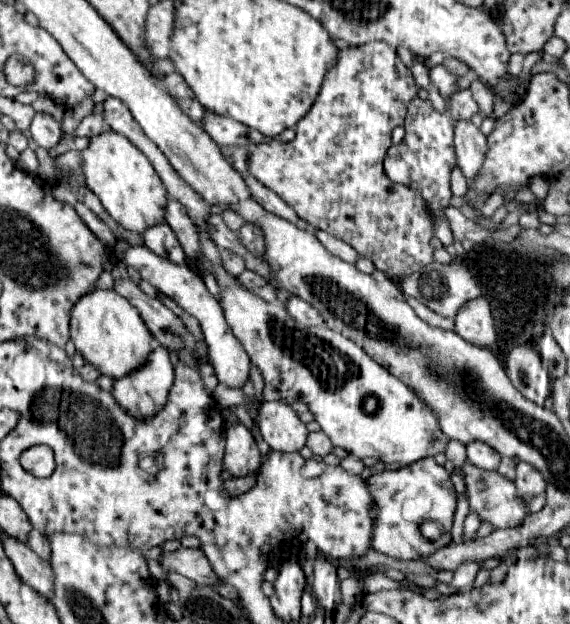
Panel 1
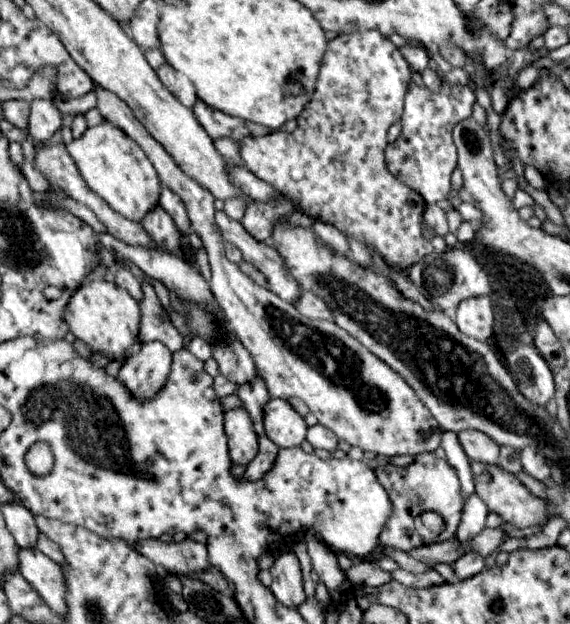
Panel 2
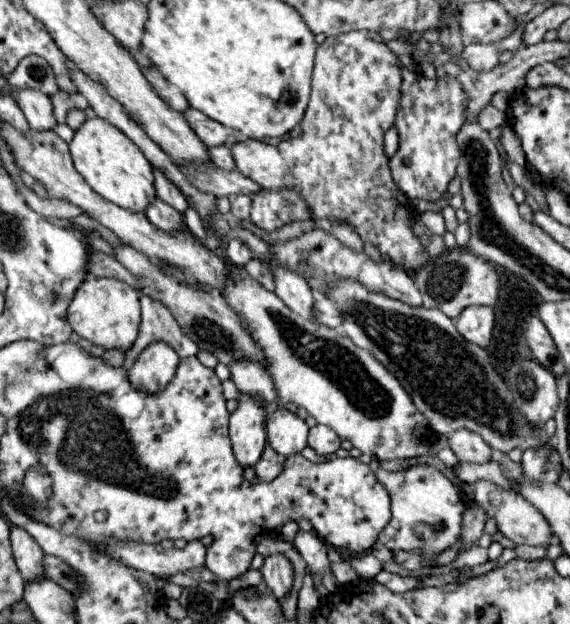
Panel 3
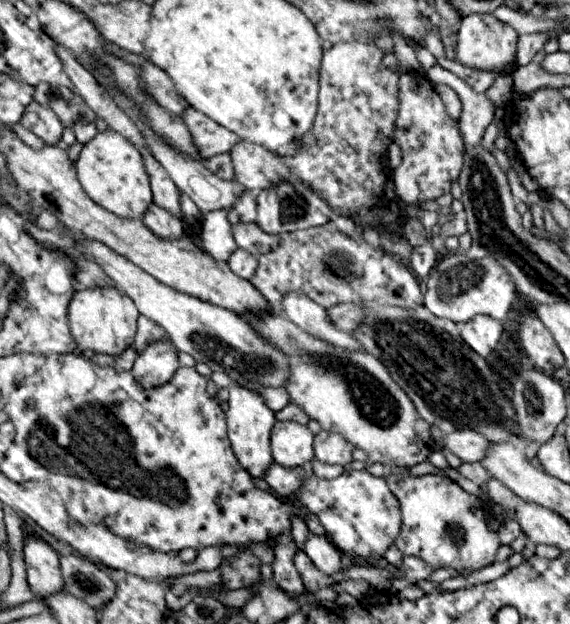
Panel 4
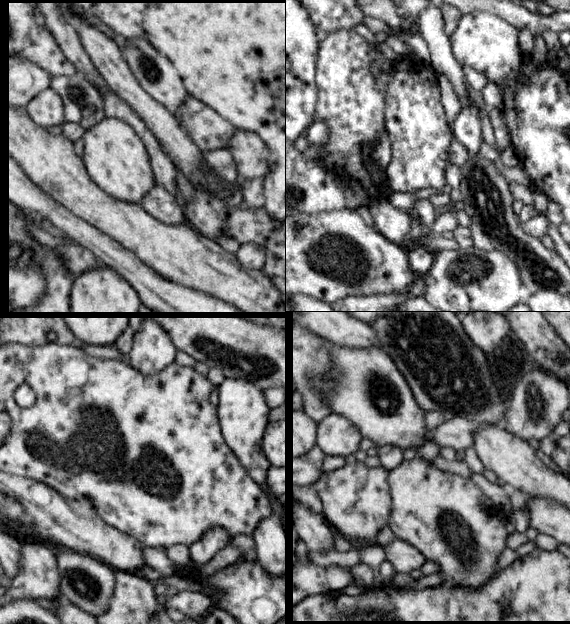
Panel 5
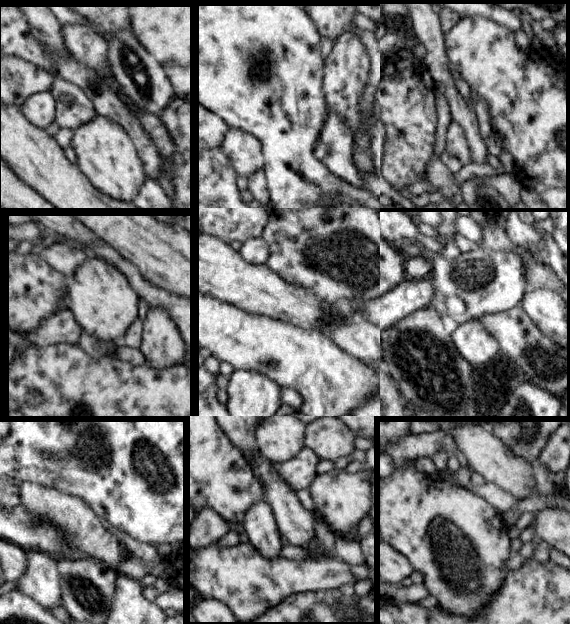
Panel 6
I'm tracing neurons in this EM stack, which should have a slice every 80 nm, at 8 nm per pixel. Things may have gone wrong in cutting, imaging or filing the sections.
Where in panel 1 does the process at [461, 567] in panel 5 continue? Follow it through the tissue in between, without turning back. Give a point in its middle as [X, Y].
[421, 493]

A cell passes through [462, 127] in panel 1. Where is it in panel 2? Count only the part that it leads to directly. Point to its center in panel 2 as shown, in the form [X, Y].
[497, 224]

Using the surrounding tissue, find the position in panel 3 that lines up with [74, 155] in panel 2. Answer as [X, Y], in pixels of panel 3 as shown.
[72, 154]

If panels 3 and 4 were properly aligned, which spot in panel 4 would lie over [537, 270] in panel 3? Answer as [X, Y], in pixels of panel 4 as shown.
[543, 277]

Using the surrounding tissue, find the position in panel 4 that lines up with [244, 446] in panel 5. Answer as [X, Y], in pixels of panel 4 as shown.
[252, 449]

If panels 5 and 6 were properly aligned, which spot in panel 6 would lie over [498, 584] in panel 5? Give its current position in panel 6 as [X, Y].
[490, 593]

